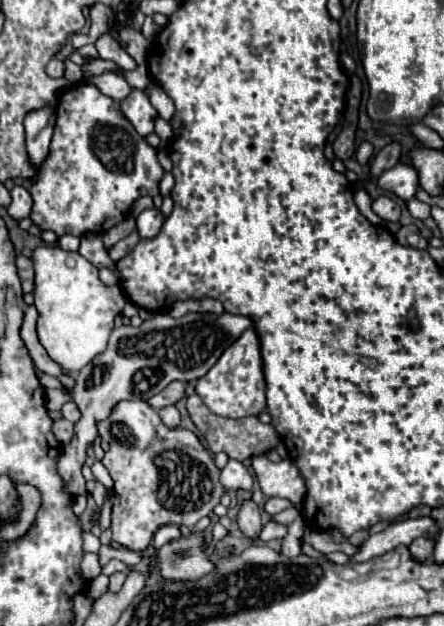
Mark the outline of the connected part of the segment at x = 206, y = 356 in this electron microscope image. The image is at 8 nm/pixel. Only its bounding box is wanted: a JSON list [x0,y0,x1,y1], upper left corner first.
[57,313,251,495]

